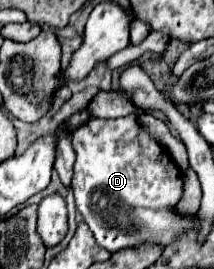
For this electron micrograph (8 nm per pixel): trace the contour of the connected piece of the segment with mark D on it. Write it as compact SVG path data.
M135 114L115 118L115 120L91 118L89 122L81 124L81 128L73 130L73 148L77 154L77 160L73 166L71 188L75 194L77 210L81 212L91 232L95 234L95 240L99 246L103 246L109 252L131 248L131 246L143 244L145 240L167 246L171 244L175 234L189 230L189 224L181 220L177 212L173 212L173 208L181 198L183 174L173 164L169 152L165 152L165 148L161 148L147 132L141 130Z

